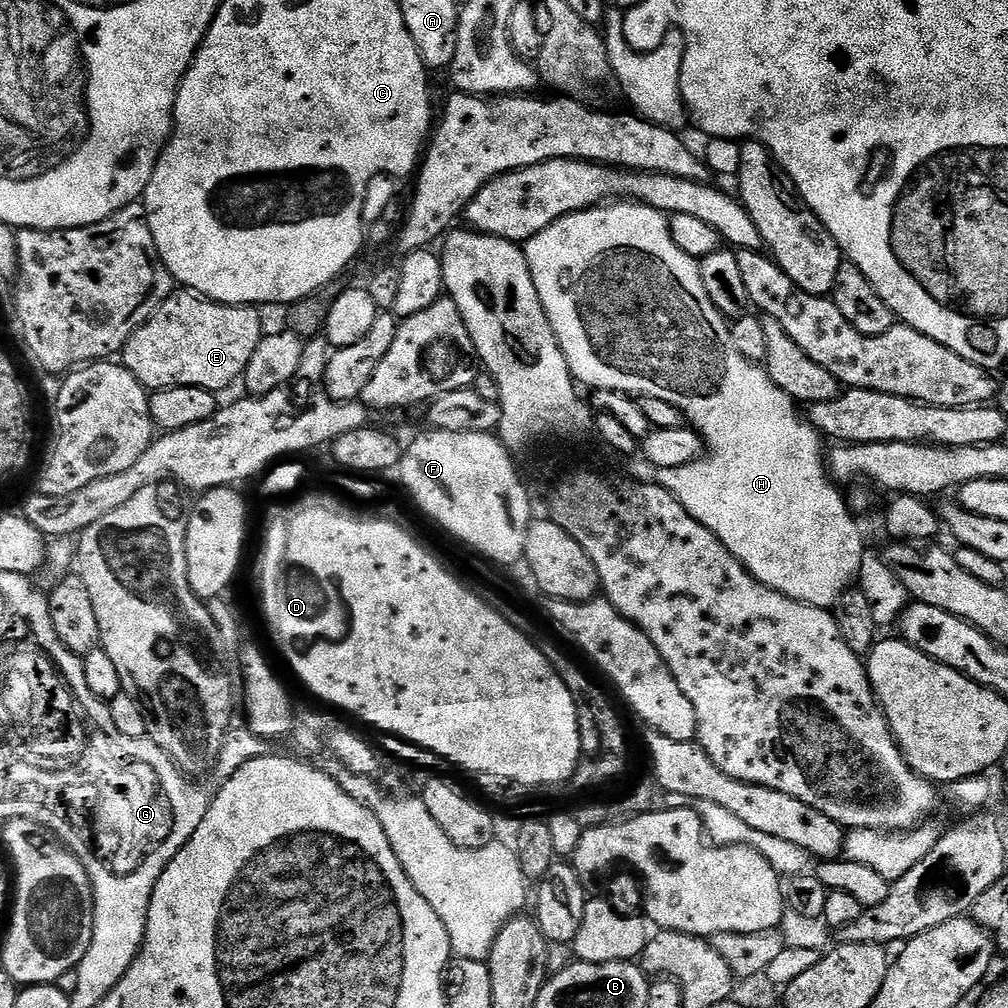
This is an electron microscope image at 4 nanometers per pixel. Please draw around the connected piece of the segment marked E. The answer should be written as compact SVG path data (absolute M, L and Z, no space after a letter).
M176 290L173 291L172 295L166 298L166 302L162 302L162 306L156 313L152 315L149 320L127 340L127 342L125 342L122 353L122 363L125 368L130 370L130 374L134 374L134 378L138 378L138 382L149 390L194 386L195 388L204 388L208 392L220 394L223 393L223 388L230 387L235 380L237 383L237 381L243 377L246 366L250 362L254 350L258 350L258 342L262 337L264 337L264 334L259 321L259 314L255 307L246 304L219 304L217 300L205 300L204 297L196 295L196 293L191 290Z

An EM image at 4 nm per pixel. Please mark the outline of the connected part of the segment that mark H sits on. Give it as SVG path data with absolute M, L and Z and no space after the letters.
M604 202L594 208L585 208L583 212L572 212L554 222L546 230L534 234L523 245L524 257L530 266L530 274L534 278L534 286L538 290L538 298L542 298L542 306L548 315L550 326L560 343L562 354L566 358L568 368L572 371L572 379L577 385L588 387L588 390L601 388L615 392L636 393L640 396L662 398L662 402L670 402L683 412L687 423L699 432L704 439L707 455L699 461L700 476L684 476L688 474L672 474L666 487L675 496L691 516L706 530L710 530L738 558L741 566L758 582L786 594L803 604L818 606L829 610L835 609L838 598L848 588L857 583L862 558L866 551L864 536L856 525L853 509L846 496L834 483L826 467L826 448L820 445L821 433L817 432L803 415L800 416L797 405L770 379L763 367L751 364L732 350L732 337L725 316L710 302L710 294L706 294L706 286L702 286L702 274L698 261L690 254L678 250L674 246L674 238L668 229L669 217L665 213L654 210L645 204L635 202Z

